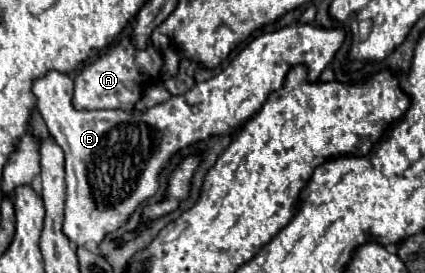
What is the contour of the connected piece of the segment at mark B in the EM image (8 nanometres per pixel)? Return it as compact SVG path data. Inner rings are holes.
M295 22L275 32L263 32L239 50L231 64L217 76L141 112L77 110L71 104L73 80L67 74L53 70L35 80L33 94L37 96L37 110L53 140L65 152L67 198L63 234L75 246L83 246L89 240L99 244L105 234L123 226L133 210L157 192L157 176L177 150L213 134L235 132L237 126L263 106L273 90L281 88L285 74L297 64L305 64L311 82L315 82L343 42L343 28L325 28L319 24Z

